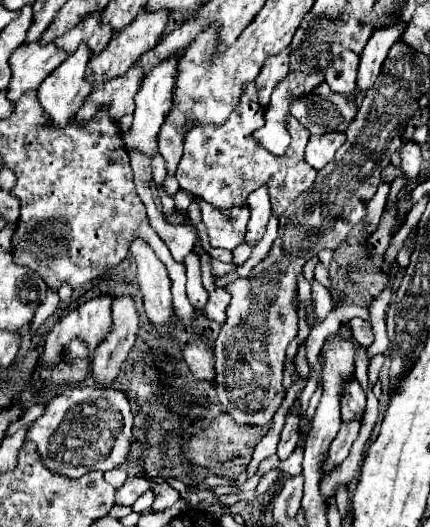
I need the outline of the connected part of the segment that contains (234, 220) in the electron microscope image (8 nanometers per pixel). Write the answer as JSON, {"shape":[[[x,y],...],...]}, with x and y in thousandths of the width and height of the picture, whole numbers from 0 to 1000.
{"shape":[[[456,378],[470,400],[470,423],[488,450],[488,469],[549,472],[572,450],[572,427],[581,416],[581,393],[553,389],[526,400],[507,400],[474,378]]]}

